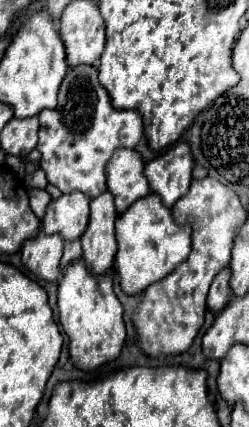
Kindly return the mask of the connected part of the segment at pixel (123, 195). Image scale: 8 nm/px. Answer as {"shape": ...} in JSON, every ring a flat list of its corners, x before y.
{"shape":[[120,148,106,164,106,188,114,194,118,214,132,202,150,194,150,184,144,176,144,160,136,150]]}

